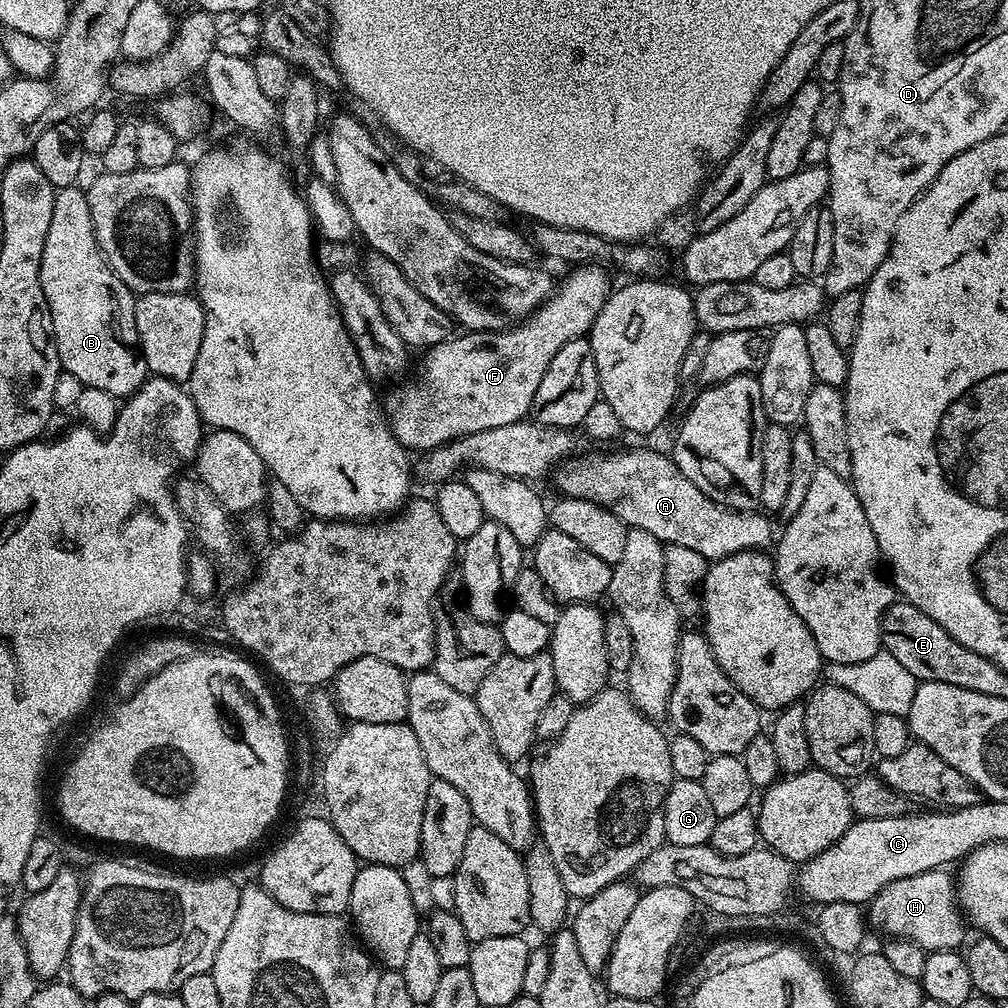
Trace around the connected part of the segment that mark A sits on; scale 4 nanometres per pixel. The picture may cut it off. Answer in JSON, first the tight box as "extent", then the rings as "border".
{"extent":[556,448,774,562],"border":[[[632,448],[629,452],[592,452],[586,458],[578,457],[556,466],[559,495],[592,500],[608,508],[628,528],[646,530],[665,546],[686,546],[686,550],[698,550],[709,562],[715,562],[730,554],[764,550],[773,543],[774,532],[772,536],[767,515],[759,511],[736,512],[715,504],[678,470],[671,455],[663,456],[652,448]]]}

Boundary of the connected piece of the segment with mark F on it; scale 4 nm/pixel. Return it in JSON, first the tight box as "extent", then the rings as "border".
{"extent":[382,264,614,450],"border":[[[581,264],[573,267],[564,281],[559,281],[552,295],[519,324],[498,332],[468,332],[453,335],[438,345],[429,347],[423,353],[420,373],[416,380],[400,384],[382,400],[382,407],[388,417],[388,427],[398,438],[403,448],[409,450],[427,450],[438,448],[459,436],[474,434],[478,430],[494,430],[494,426],[510,426],[521,423],[531,413],[534,394],[546,374],[546,366],[554,362],[554,354],[566,346],[566,342],[587,337],[594,322],[613,291],[614,284],[608,281],[609,269],[598,264]]]}

